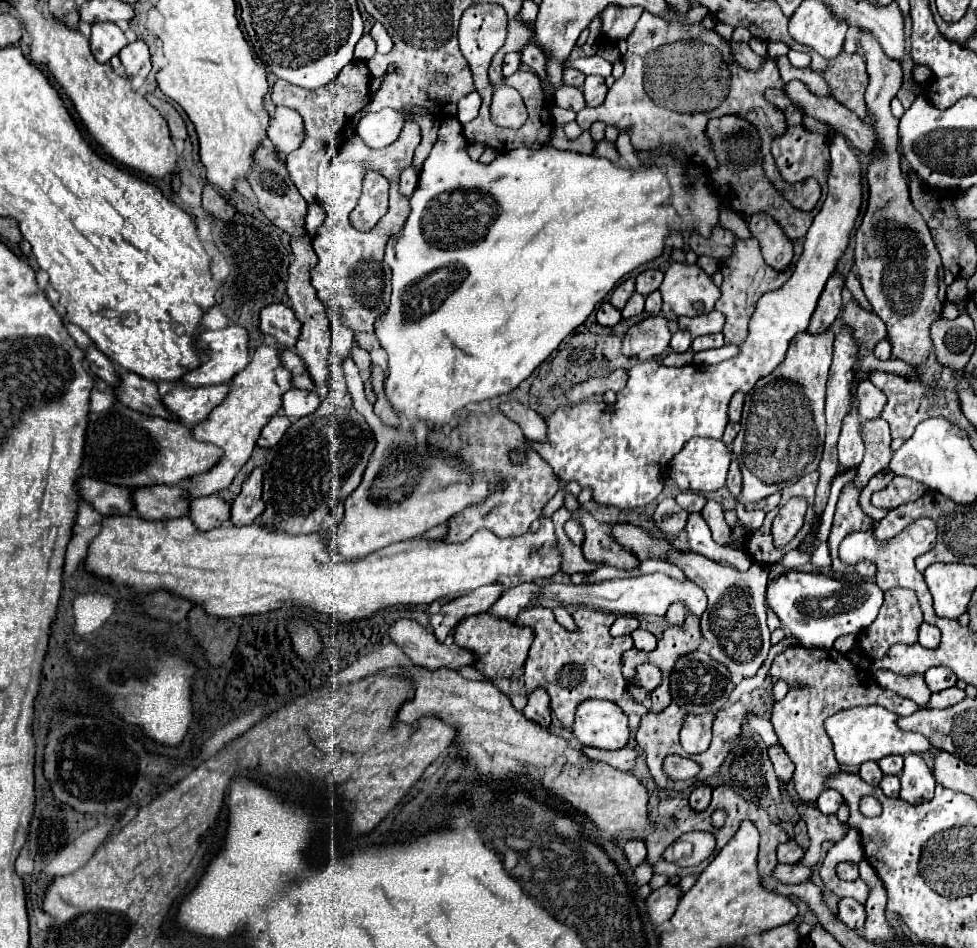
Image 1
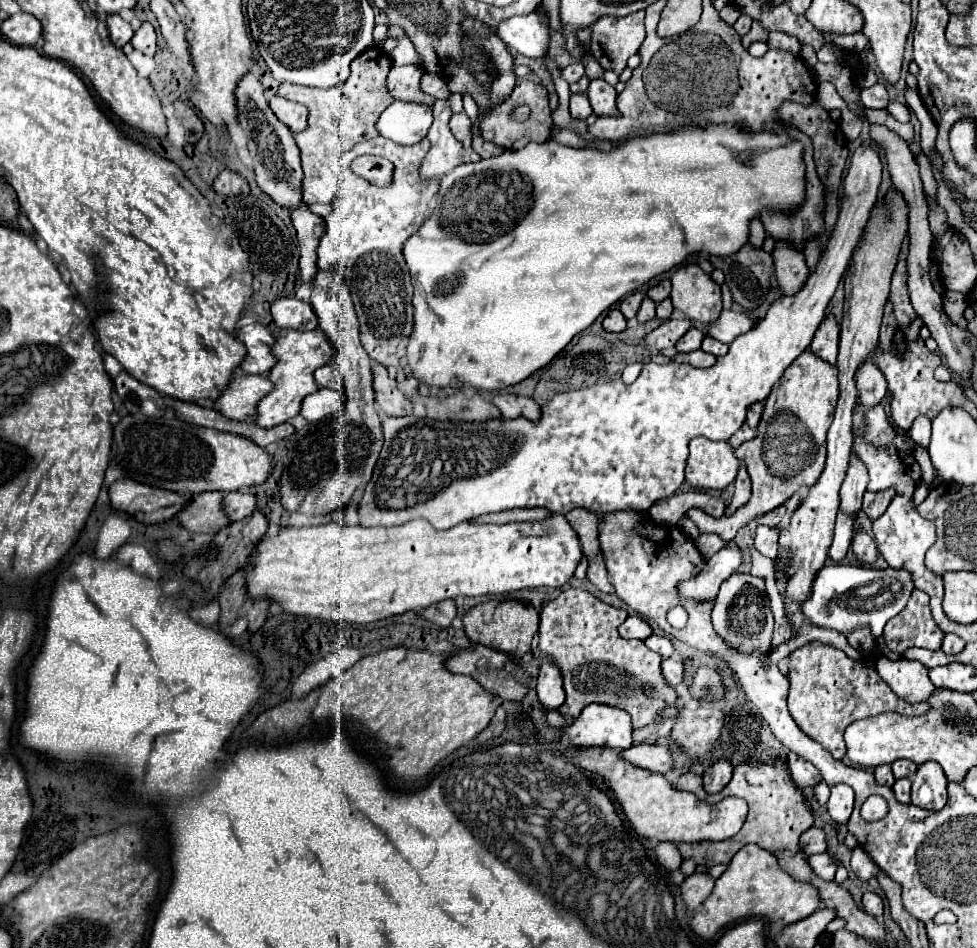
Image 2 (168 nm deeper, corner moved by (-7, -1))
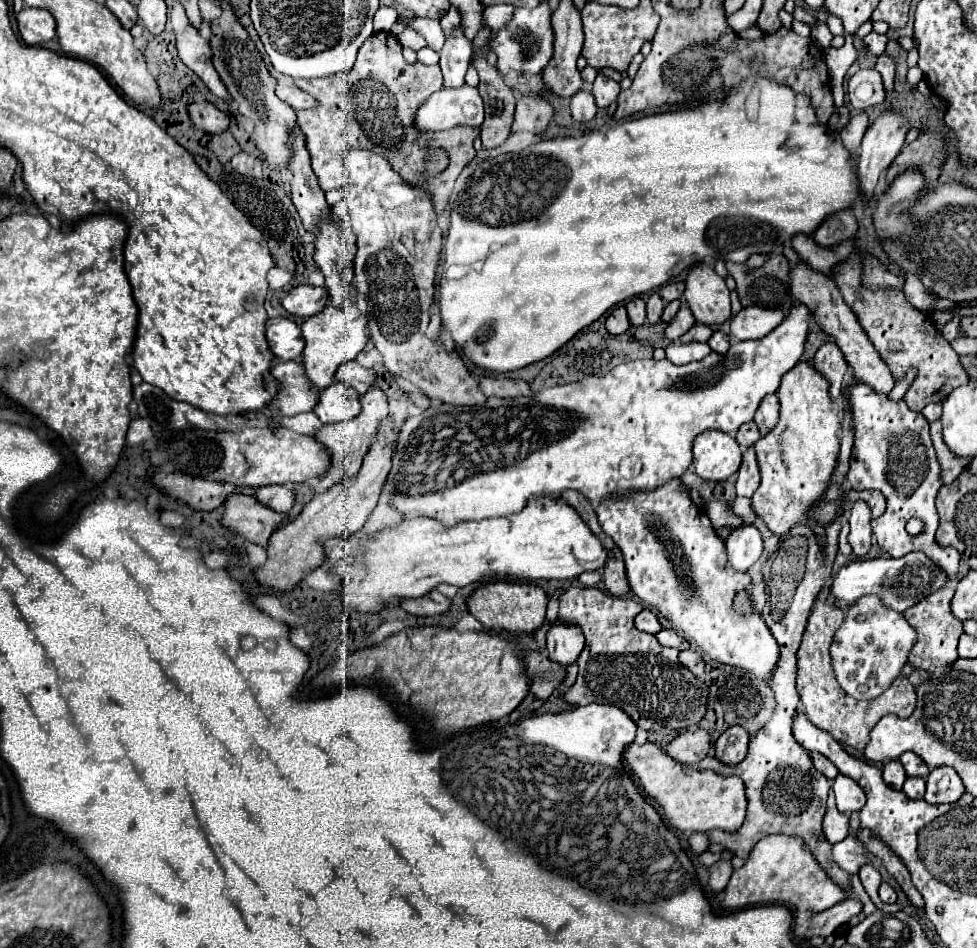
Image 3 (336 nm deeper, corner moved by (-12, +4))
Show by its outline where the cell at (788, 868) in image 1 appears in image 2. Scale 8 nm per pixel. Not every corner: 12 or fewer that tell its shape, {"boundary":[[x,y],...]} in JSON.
{"boundary":[[828,853],[808,857],[816,875],[832,881],[836,863]]}

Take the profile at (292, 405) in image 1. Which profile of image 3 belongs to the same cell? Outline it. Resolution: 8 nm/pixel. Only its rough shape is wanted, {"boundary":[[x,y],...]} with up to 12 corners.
{"boundary":[[337,382],[319,394],[315,414],[323,424],[359,414],[359,394]]}

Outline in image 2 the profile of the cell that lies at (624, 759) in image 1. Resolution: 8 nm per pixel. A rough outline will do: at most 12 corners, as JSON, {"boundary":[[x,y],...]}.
{"boundary":[[634,745],[622,757],[648,771],[668,773],[674,757],[664,745]]}

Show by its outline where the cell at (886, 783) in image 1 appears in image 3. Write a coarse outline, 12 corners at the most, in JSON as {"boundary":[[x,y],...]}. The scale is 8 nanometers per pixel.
{"boundary":[[907,778],[903,792],[909,798],[923,798],[925,778]]}

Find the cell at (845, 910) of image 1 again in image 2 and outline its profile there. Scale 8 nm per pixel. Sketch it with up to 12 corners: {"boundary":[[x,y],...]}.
{"boundary":[[864,893],[862,907],[874,915],[882,915],[884,903],[880,895]]}

